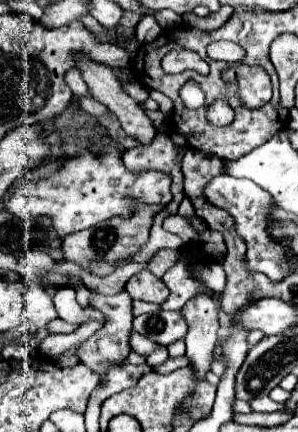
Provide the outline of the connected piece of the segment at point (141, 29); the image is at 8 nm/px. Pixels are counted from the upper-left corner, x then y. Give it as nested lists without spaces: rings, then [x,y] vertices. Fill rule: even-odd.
[[[143,16],[135,28],[135,38],[143,44],[143,42],[151,42],[151,38],[155,38],[159,32],[161,32],[161,26],[157,24],[157,20],[151,16]]]

